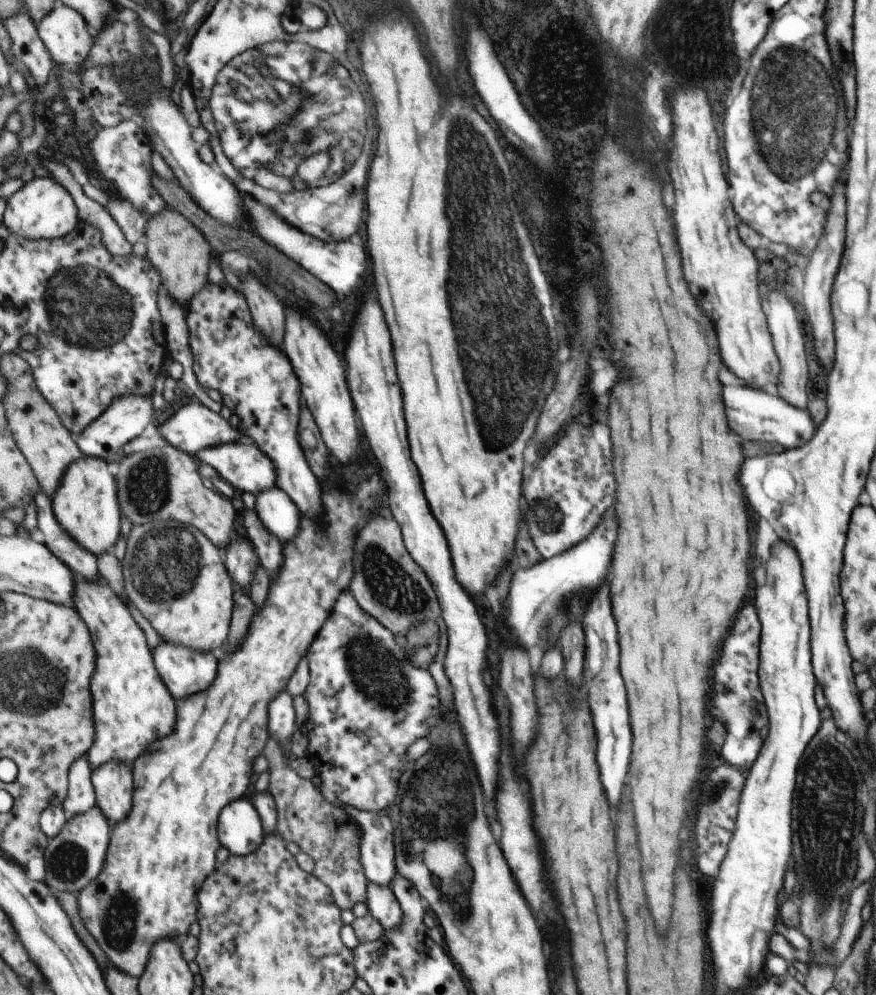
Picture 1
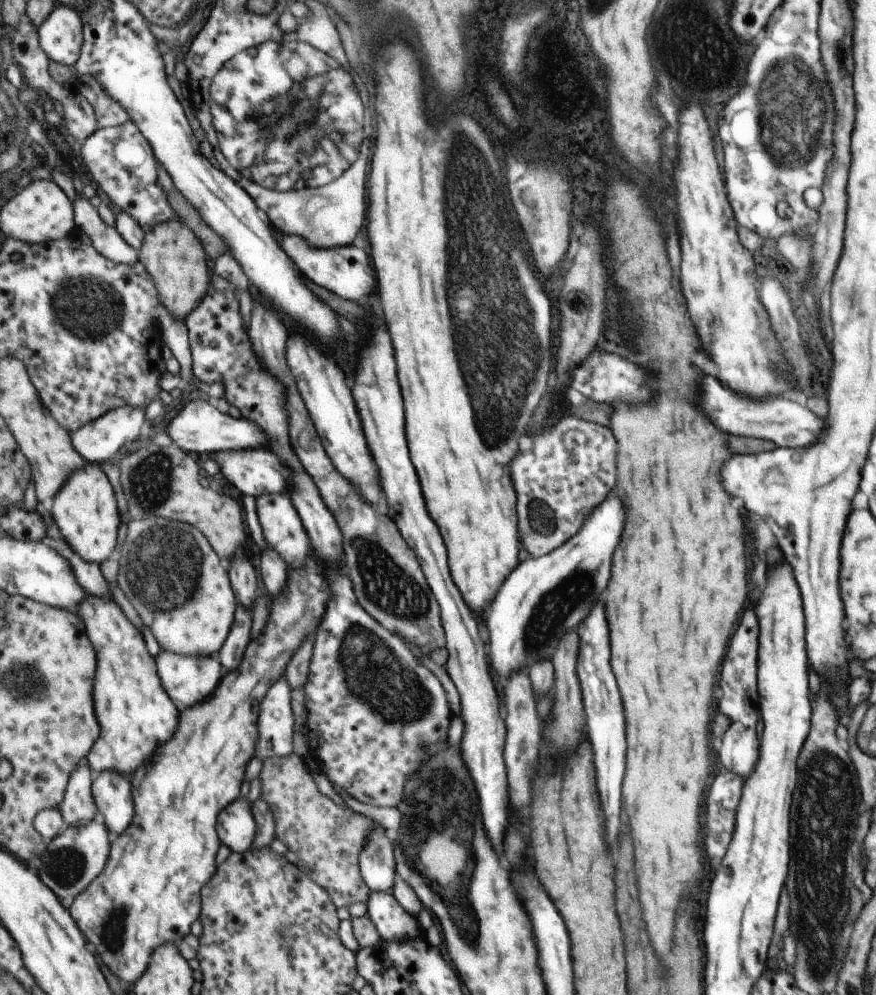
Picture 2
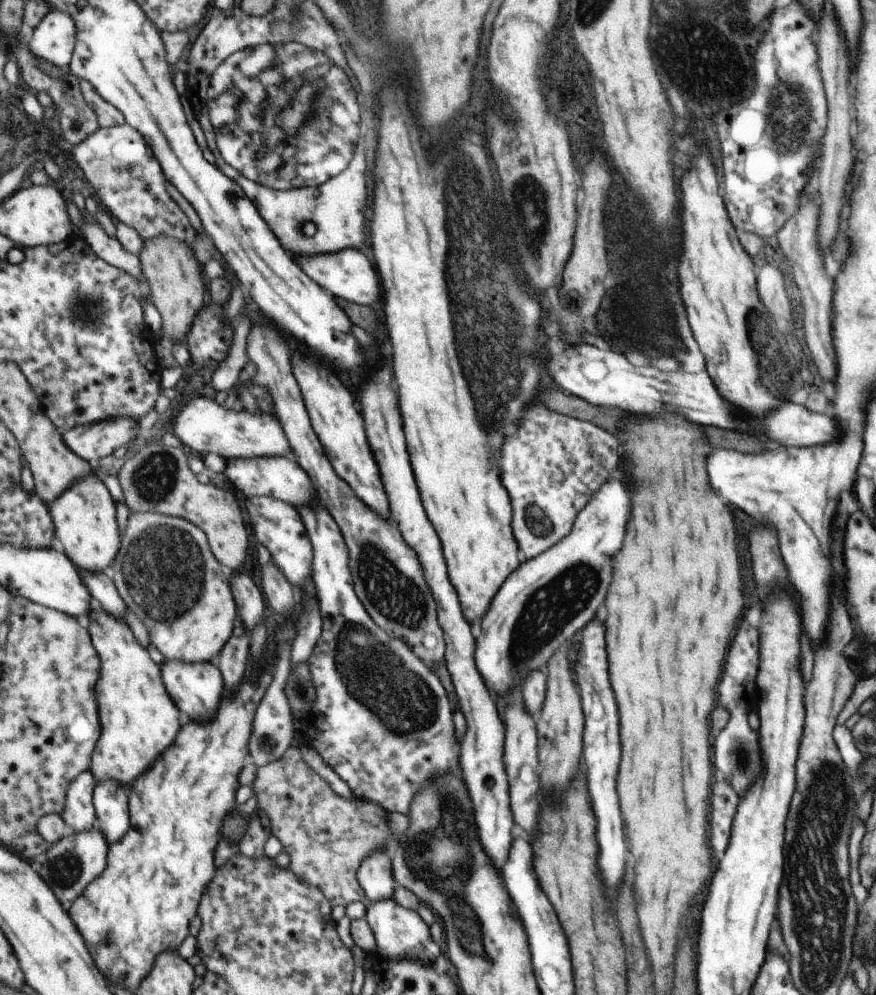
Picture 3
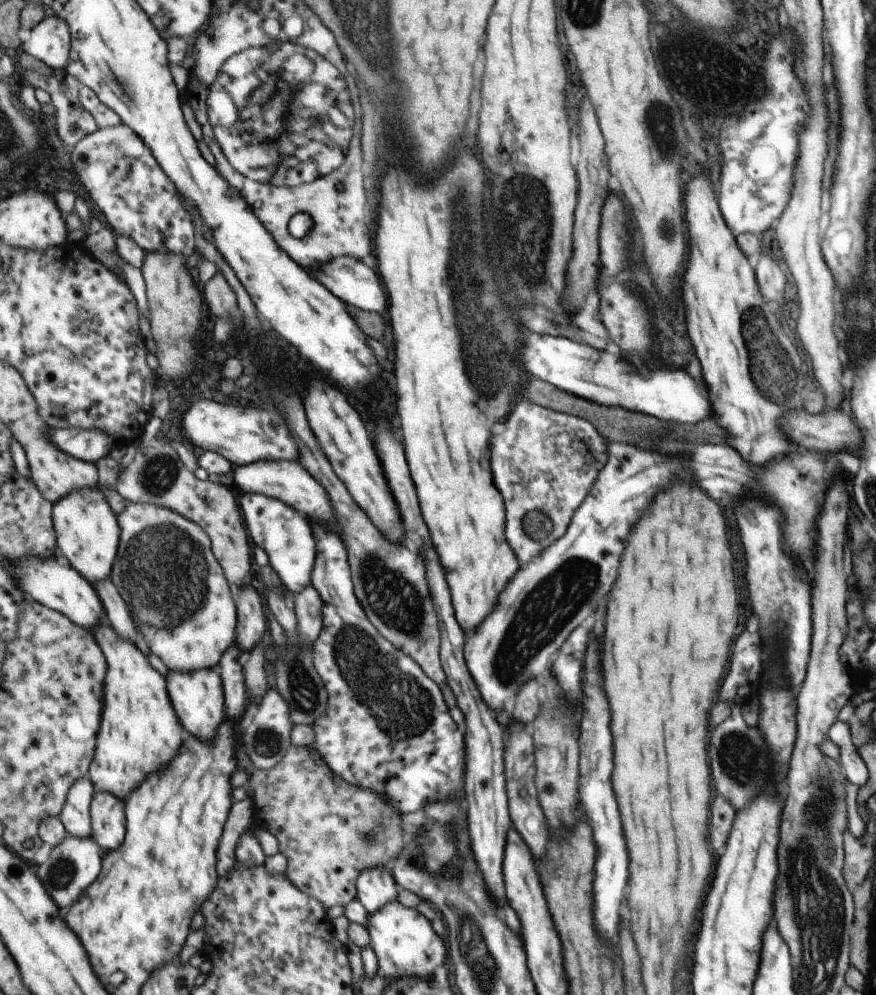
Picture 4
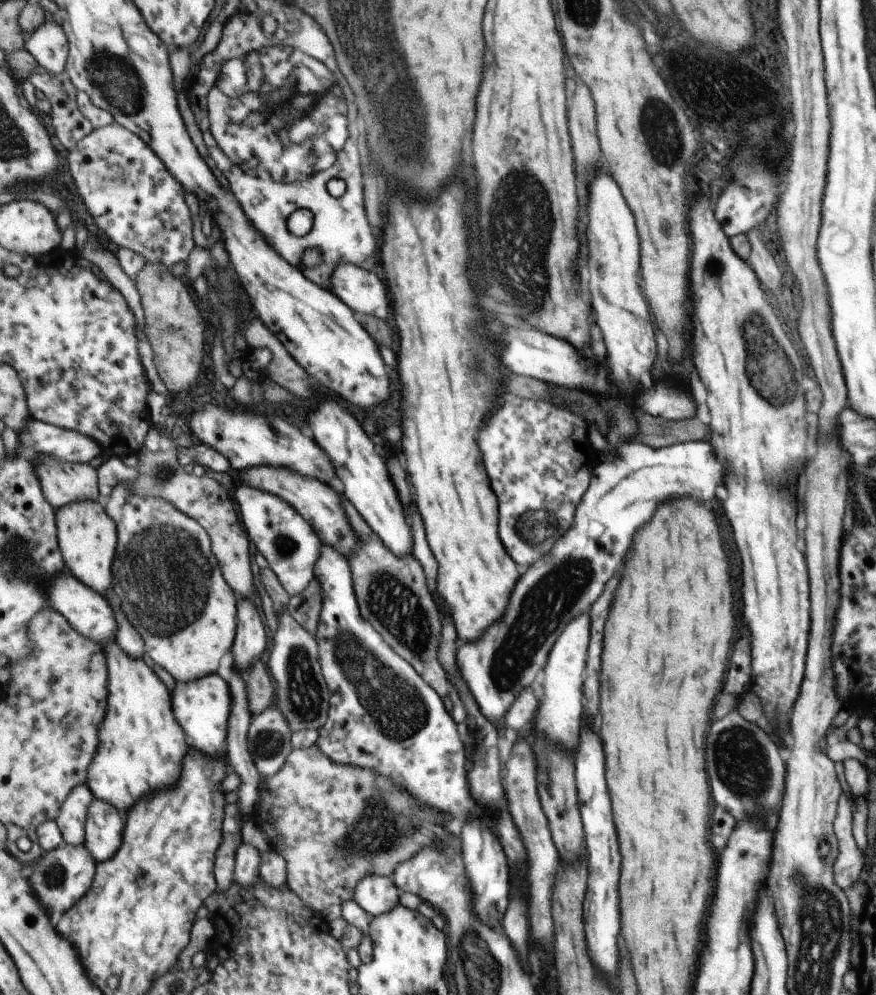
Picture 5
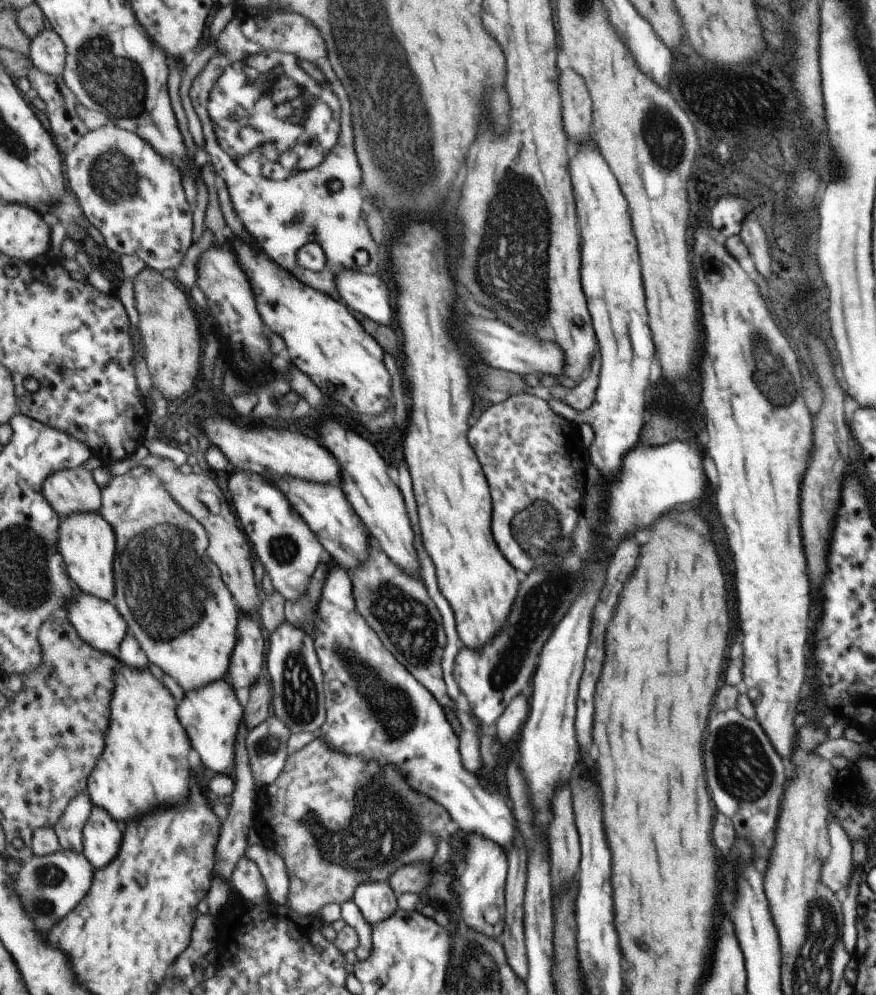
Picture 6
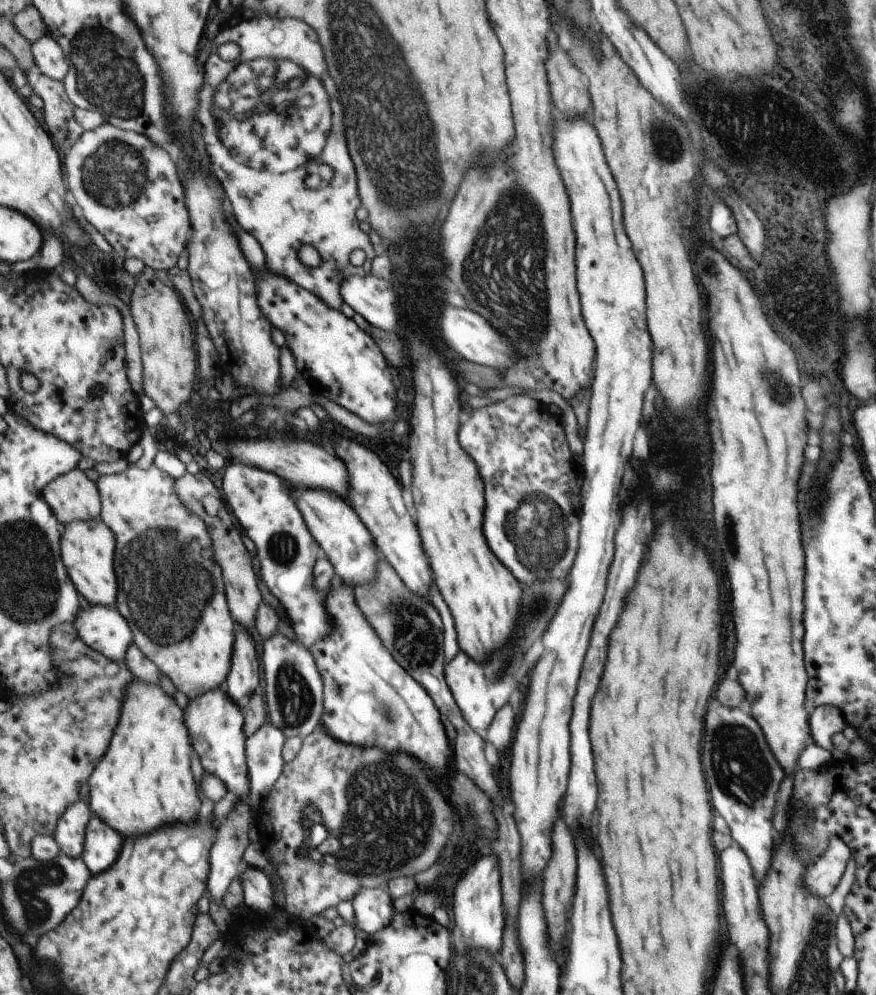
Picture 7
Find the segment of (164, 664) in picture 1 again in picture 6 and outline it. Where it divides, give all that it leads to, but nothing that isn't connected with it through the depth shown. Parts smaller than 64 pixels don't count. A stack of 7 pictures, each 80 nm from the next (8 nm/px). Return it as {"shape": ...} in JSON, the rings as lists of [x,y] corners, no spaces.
{"shape":[[[221,678],[213,684],[207,684],[199,690],[185,692],[177,714],[181,714],[181,722],[185,722],[185,730],[189,730],[189,738],[193,738],[193,748],[201,754],[207,768],[221,775],[237,776],[237,738],[243,724],[244,708],[239,704],[235,690],[228,679]]]}

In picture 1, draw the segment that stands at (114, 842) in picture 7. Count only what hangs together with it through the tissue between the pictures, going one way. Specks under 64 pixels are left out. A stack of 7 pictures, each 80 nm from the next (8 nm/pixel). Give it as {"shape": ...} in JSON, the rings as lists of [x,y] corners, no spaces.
{"shape":[[[109,761],[92,774],[98,806],[115,826],[133,806],[133,770],[123,761]]]}

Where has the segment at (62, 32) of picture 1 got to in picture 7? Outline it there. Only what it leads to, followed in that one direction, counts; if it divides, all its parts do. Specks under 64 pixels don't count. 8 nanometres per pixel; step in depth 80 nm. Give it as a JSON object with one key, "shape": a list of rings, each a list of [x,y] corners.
{"shape":[[[49,32],[32,43],[34,62],[43,74],[63,81],[69,72],[68,57],[62,44]]]}

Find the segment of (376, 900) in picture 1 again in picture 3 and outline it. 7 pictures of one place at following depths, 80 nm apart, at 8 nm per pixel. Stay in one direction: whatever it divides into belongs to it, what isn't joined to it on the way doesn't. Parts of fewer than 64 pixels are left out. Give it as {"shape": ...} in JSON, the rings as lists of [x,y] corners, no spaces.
{"shape":[[[394,897],[381,899],[368,906],[366,919],[374,930],[378,948],[376,952],[390,961],[397,959],[419,959],[426,963],[442,963],[443,955],[439,944],[431,938],[429,925],[418,911],[401,906]]]}

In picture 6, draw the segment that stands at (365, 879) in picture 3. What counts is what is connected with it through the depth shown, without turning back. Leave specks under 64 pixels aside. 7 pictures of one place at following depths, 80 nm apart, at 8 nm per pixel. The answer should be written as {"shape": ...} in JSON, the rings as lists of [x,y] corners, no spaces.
{"shape":[[[389,881],[361,884],[357,888],[353,901],[359,906],[361,914],[371,926],[377,926],[383,920],[389,920],[400,909],[398,896]]]}

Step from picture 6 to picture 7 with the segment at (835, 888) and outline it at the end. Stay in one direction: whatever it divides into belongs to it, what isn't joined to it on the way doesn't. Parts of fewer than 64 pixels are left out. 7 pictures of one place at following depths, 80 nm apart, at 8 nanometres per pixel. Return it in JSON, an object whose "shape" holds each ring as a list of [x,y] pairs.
{"shape":[[[839,835],[831,836],[823,856],[809,865],[809,870],[804,874],[809,892],[823,898],[831,894],[843,876],[850,855],[851,850],[843,839]]]}

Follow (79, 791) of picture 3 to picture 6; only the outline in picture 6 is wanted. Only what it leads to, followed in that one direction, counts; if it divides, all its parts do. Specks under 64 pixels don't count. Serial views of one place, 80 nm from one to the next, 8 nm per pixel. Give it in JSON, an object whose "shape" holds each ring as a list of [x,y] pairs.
{"shape":[[[88,793],[75,796],[54,830],[63,850],[84,852],[84,829],[95,806]]]}

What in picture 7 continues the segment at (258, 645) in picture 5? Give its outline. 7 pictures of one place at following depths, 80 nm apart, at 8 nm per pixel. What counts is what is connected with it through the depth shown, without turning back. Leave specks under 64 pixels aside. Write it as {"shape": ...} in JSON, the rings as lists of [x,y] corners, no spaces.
{"shape":[[[236,624],[236,644],[232,654],[232,669],[226,682],[227,694],[237,703],[243,696],[251,697],[261,684],[257,644],[249,629]]]}

